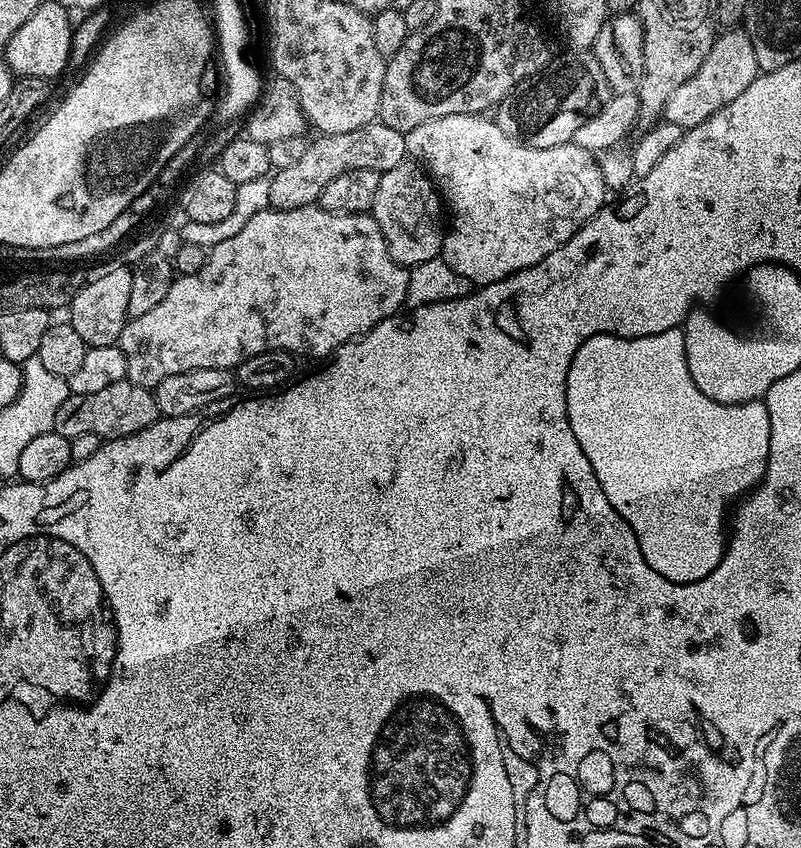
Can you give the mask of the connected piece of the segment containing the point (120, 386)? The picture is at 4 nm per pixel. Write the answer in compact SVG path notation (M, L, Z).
M123 380L95 394L69 394L54 418L54 430L70 441L78 438L78 434L98 434L100 441L107 442L138 434L159 419L161 415L153 389Z

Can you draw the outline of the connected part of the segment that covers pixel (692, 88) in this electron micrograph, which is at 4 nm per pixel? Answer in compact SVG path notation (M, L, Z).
M740 26L729 27L712 41L710 54L706 54L706 62L702 62L694 78L678 86L674 98L670 98L664 107L663 119L685 130L696 128L718 114L722 106L734 102L734 98L738 98L738 94L742 94L742 90L746 90L746 86L750 86L750 82L754 82L760 73L758 58L754 54L754 42L750 42L747 31Z

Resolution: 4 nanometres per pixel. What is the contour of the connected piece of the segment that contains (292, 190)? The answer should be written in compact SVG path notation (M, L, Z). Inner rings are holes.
M379 122L367 124L358 130L349 130L347 134L320 134L315 138L317 140L313 139L308 143L306 154L302 154L301 160L295 166L271 173L268 180L269 209L286 212L311 208L319 205L322 190L326 190L326 186L334 182L334 178L363 168L383 174L409 159L404 133L394 130L394 126L386 126Z

